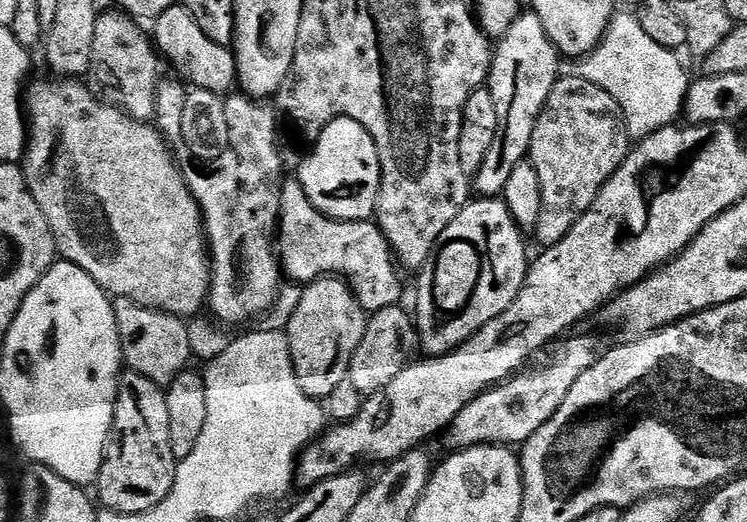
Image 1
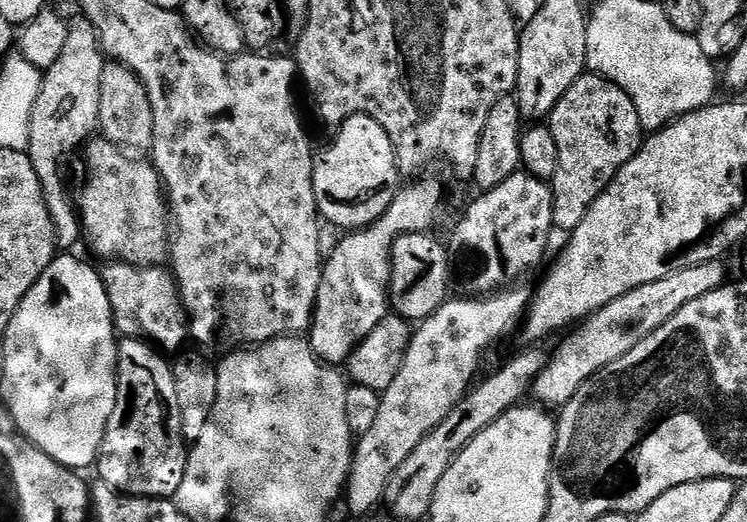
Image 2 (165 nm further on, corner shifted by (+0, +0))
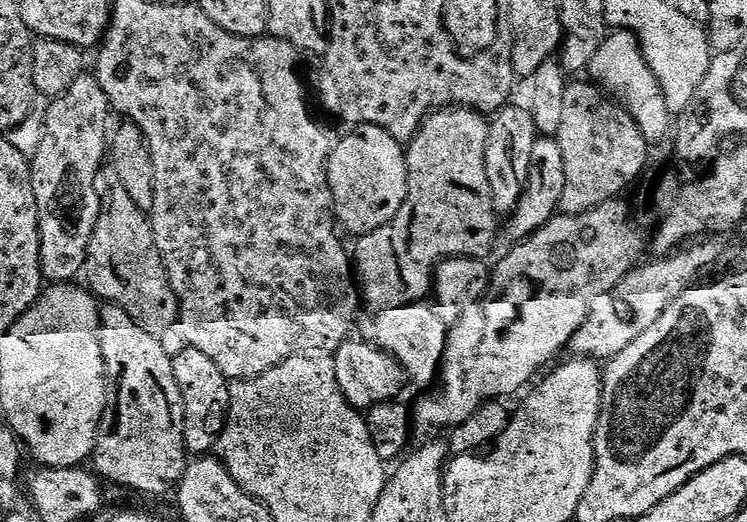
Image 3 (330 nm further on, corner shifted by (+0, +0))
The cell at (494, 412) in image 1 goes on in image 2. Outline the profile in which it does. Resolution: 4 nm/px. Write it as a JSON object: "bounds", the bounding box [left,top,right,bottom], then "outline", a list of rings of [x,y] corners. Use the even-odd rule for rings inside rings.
{"bounds":[531,258,725,406],"outline":[[[713,258],[685,268],[679,267],[666,278],[658,278],[658,282],[646,282],[646,286],[638,286],[622,294],[622,298],[614,298],[614,302],[594,313],[583,326],[577,327],[571,333],[573,336],[557,350],[556,356],[554,352],[548,364],[541,370],[540,377],[532,385],[531,395],[536,395],[541,400],[537,401],[544,406],[567,404],[587,380],[592,379],[606,366],[618,362],[618,358],[630,354],[630,350],[634,350],[638,342],[670,322],[670,318],[674,318],[674,314],[678,314],[682,306],[694,302],[694,298],[710,294],[715,288],[725,287],[722,261],[723,259]]]}

